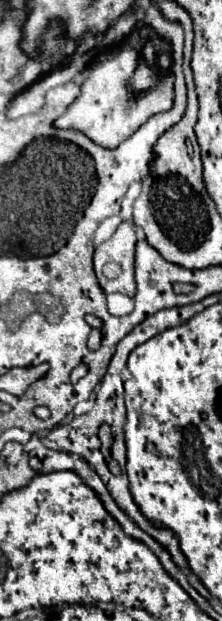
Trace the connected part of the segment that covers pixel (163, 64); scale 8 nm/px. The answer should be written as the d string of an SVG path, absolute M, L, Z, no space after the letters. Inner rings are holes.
M142 26L138 28L138 36L150 36L142 50L142 58L150 64L158 62L158 66L164 70L162 82L140 94L134 96L128 90L128 80L132 78L136 66L138 66L138 52L130 46L110 50L108 54L102 54L104 58L96 58L86 70L84 70L84 82L82 82L82 94L80 98L54 122L56 128L74 128L86 134L92 142L104 146L104 148L116 148L120 142L124 142L128 136L132 136L138 126L142 126L152 114L164 112L172 108L172 76L166 72L170 66L170 46L164 40L158 40L150 28Z

